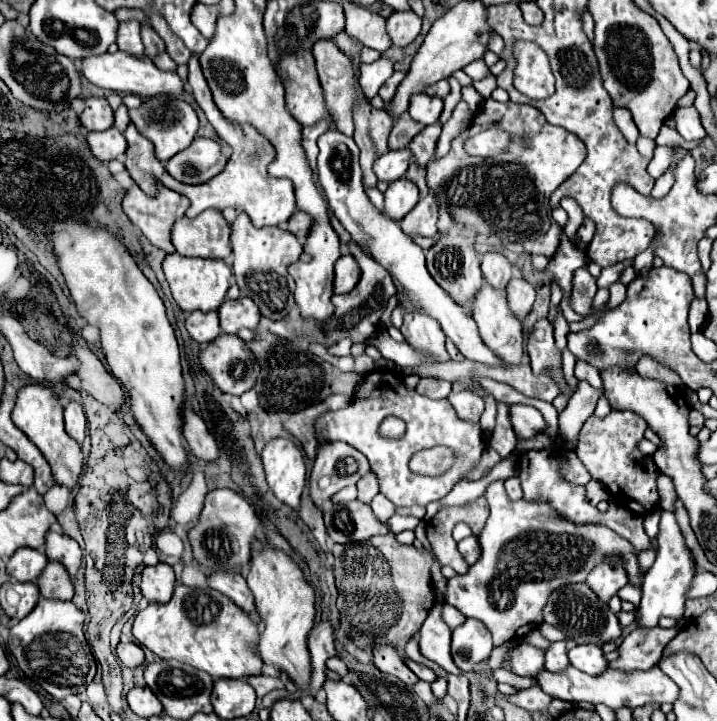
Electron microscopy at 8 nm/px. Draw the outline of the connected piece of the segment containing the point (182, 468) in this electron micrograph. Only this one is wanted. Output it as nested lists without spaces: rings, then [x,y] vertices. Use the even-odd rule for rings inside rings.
[[[81,221],[57,223],[53,233],[55,255],[65,275],[77,307],[85,309],[83,317],[95,325],[101,333],[101,347],[109,369],[127,393],[129,411],[141,431],[147,435],[155,451],[163,457],[165,465],[177,473],[185,473],[189,467],[189,455],[183,445],[183,435],[189,441],[191,453],[205,463],[219,459],[219,445],[209,433],[205,421],[195,413],[183,413],[181,433],[181,409],[185,403],[185,381],[179,363],[179,347],[175,331],[165,315],[165,305],[155,287],[141,273],[125,245],[111,237],[103,229],[91,229]]]

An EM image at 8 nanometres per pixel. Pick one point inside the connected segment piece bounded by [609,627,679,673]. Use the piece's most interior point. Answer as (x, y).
(641, 649)

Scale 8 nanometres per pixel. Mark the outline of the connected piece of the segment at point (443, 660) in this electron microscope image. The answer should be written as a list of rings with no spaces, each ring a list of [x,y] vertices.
[[[437,603],[431,611],[429,617],[425,619],[423,627],[421,627],[421,653],[435,661],[437,665],[441,665],[447,673],[461,673],[461,669],[457,669],[457,665],[453,665],[453,657],[451,657],[451,629],[445,625],[443,617],[441,617],[441,609],[443,605]]]

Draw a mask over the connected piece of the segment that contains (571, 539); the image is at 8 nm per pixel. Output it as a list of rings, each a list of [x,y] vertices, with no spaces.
[[[493,481],[489,483],[485,491],[487,505],[491,509],[491,515],[485,523],[485,529],[477,535],[479,547],[481,547],[481,557],[475,565],[469,567],[465,575],[455,575],[453,579],[447,581],[447,603],[459,609],[465,617],[481,621],[493,635],[493,643],[501,645],[511,639],[521,639],[525,633],[529,633],[535,625],[543,623],[541,609],[545,607],[547,595],[565,585],[565,583],[579,583],[585,581],[589,571],[601,563],[609,555],[621,555],[625,561],[625,571],[629,573],[629,583],[633,587],[641,585],[643,571],[637,561],[637,553],[633,545],[619,537],[615,531],[609,527],[595,527],[595,525],[573,525],[565,521],[557,511],[553,511],[547,503],[537,503],[537,501],[509,501],[505,493],[504,481]]]

